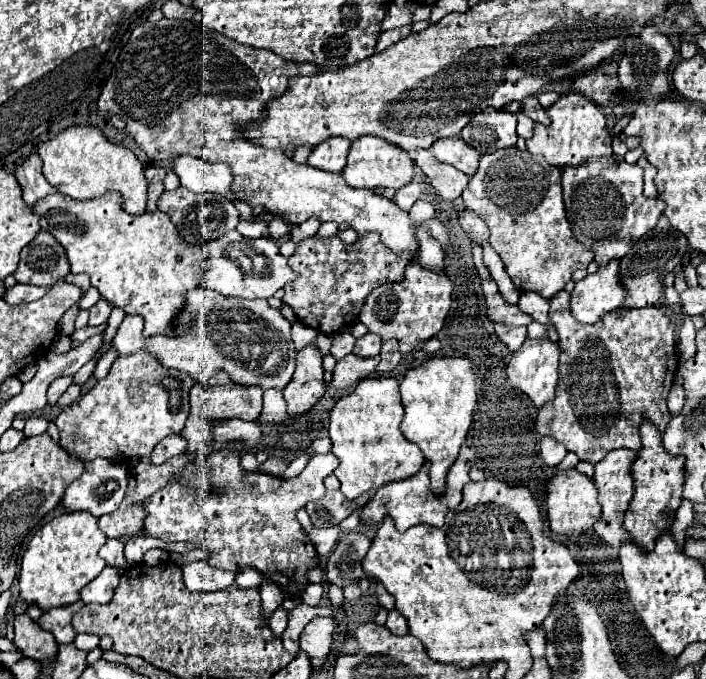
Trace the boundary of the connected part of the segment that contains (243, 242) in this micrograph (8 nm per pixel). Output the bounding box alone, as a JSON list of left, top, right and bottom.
[204,231,296,299]

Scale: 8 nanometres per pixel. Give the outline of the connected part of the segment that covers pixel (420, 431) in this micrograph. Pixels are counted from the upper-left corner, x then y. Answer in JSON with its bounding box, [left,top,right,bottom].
[400,357,476,497]

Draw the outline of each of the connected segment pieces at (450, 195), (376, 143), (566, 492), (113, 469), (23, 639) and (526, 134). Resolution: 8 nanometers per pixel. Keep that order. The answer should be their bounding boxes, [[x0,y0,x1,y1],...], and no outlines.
[[414,149,468,201],[342,137,414,189],[546,469,602,535],[62,459,128,517],[14,615,58,663],[518,113,534,139]]

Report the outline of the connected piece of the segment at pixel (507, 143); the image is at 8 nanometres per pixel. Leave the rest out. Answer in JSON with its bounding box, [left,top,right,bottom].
[462,109,516,153]

